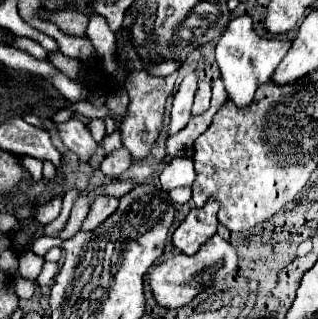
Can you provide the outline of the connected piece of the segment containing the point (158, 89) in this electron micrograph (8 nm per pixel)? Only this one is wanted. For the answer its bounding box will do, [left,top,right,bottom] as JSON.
[119,71,177,161]

